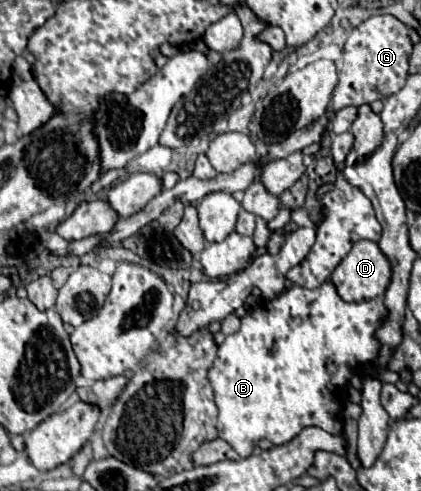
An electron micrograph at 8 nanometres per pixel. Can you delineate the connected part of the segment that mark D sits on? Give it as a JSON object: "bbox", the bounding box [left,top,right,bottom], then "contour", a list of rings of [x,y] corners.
{"bbox":[331,241,391,301],"contour":[[[357,241],[349,255],[337,265],[337,269],[331,275],[331,281],[343,301],[363,301],[363,299],[375,299],[381,297],[389,285],[391,279],[391,267],[387,257],[381,253],[379,245],[375,241]]]}

